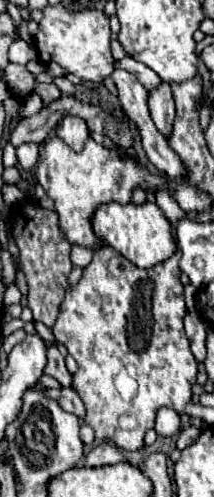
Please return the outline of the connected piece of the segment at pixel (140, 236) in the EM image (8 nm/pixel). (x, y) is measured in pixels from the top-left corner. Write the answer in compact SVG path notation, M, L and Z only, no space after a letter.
M145 201L143 205L135 205L135 203L101 205L93 215L93 229L95 235L103 241L103 245L111 245L141 269L149 269L169 259L177 249L177 237L173 233L171 221L157 207L157 203L149 203L149 201Z

